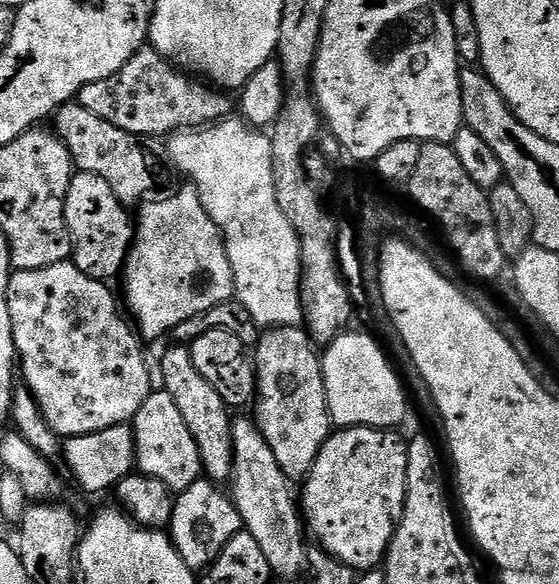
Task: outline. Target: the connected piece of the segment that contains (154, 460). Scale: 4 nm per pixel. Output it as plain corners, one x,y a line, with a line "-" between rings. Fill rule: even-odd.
162,390
152,391
149,398
137,410
133,421
133,431
135,434
135,462
138,471
144,472
149,478
157,478
165,482
165,486
171,489
172,493
184,492
193,482
197,482
204,475
201,454
197,450
197,442
193,442
193,434
189,434
189,426
185,426
185,418
177,411
177,406
173,403
173,398

